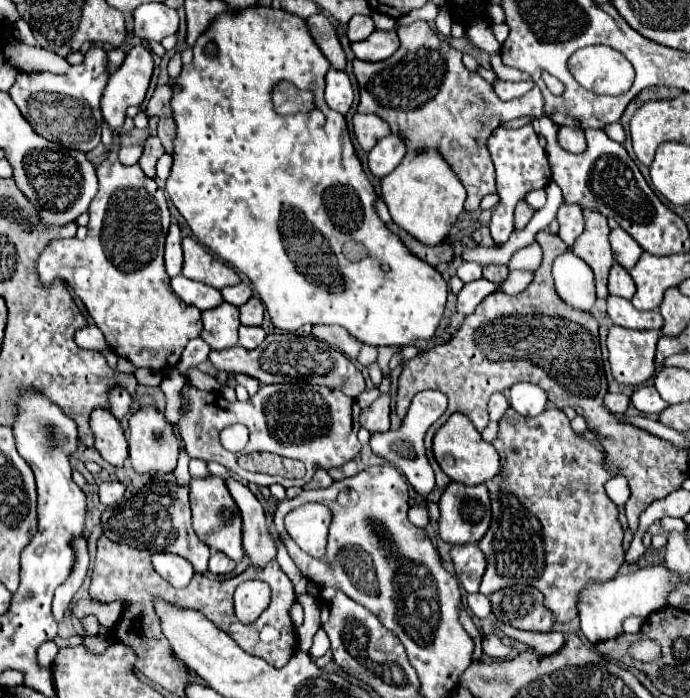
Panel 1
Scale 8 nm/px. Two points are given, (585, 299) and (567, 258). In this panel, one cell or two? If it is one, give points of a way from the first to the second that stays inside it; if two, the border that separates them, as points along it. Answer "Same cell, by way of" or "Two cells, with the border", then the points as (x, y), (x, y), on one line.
Same cell, by way of (575, 279)

